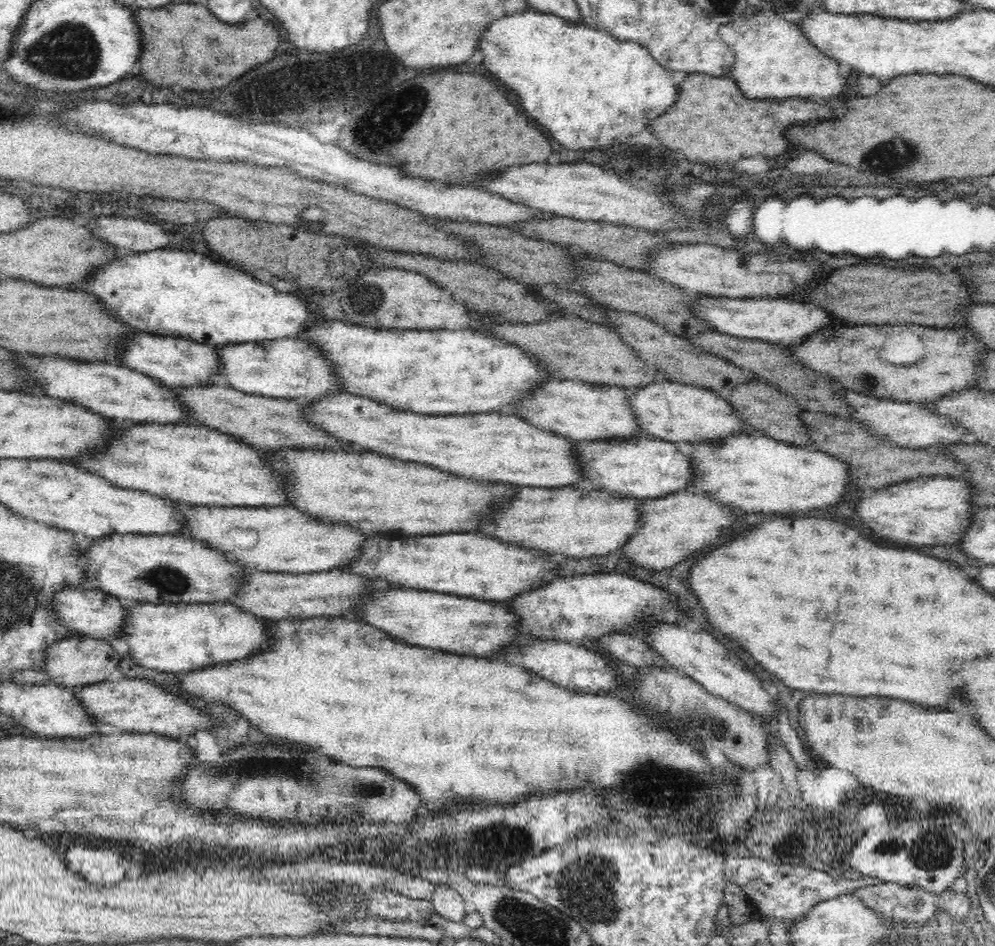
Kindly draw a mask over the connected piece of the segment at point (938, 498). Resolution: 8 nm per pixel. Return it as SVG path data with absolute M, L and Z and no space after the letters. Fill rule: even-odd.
M920 477L893 487L865 492L855 508L859 520L878 536L912 546L961 544L962 536L976 519L976 488L965 478Z

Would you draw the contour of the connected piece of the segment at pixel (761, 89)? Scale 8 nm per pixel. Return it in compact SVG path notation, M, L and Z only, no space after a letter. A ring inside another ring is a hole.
M750 16L750 18L736 18L728 24L720 26L722 40L734 50L734 66L732 76L738 88L748 98L804 98L804 96L836 96L842 92L844 78L838 74L838 64L824 56L820 50L816 50L798 30L796 24L790 24L782 17L774 18L768 22L768 16Z

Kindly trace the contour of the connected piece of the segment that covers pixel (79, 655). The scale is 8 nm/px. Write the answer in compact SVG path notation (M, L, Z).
M74 634L49 649L49 659L43 670L52 682L75 689L116 678L121 662L121 654L116 652L108 641Z

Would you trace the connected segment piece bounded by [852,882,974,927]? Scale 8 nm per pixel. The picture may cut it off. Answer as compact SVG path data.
M885 882L874 884L874 886L860 887L854 890L854 895L862 898L870 907L891 917L906 920L909 924L924 926L936 912L945 912L955 920L962 920L974 906L974 897L968 890L964 892L954 892L954 890L943 890L939 893L928 891L920 887L911 887L908 885Z

